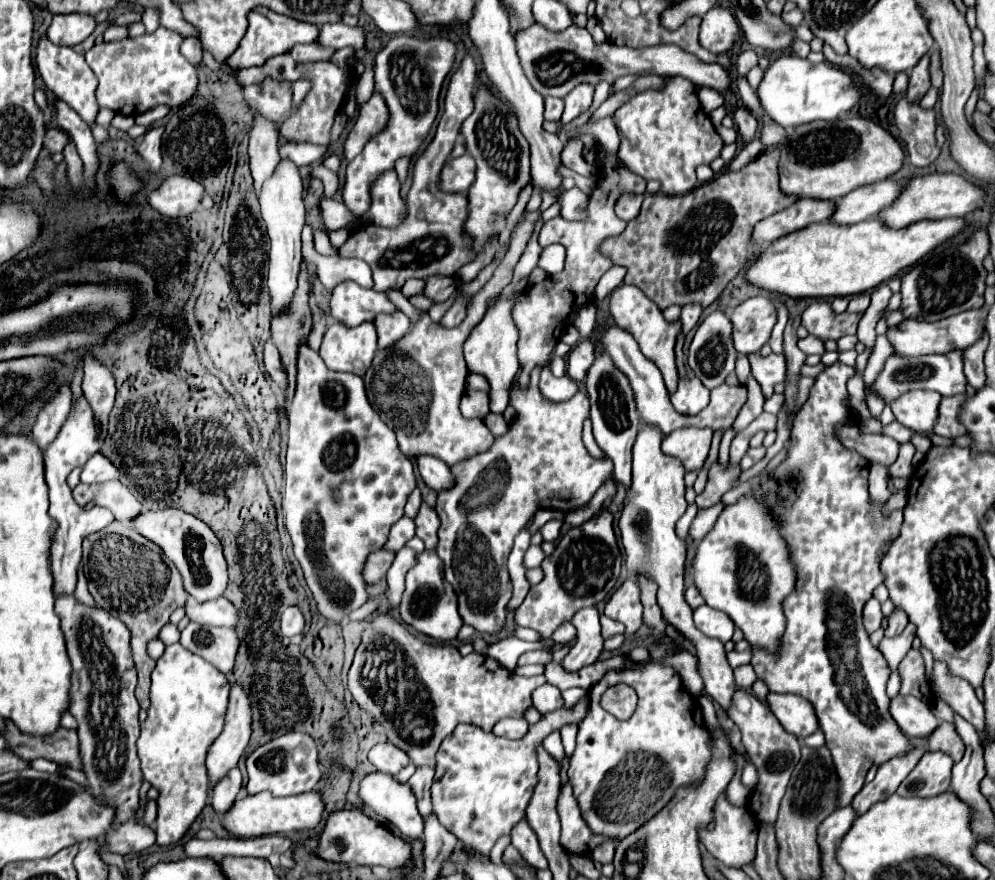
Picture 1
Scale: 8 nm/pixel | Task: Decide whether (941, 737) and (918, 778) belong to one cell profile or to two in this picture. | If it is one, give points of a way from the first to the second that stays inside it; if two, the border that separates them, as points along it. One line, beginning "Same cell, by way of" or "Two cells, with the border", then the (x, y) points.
Two cells, with the border (927, 751), (945, 752), (946, 754), (949, 754), (952, 757), (952, 760), (954, 760), (955, 763)

